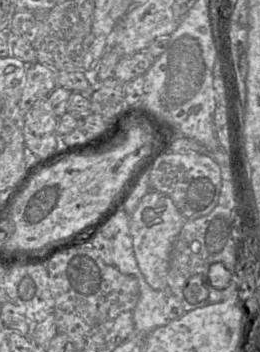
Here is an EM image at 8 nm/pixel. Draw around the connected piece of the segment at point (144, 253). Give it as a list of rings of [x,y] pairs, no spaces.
[[[150,190],[130,216],[129,227],[135,258],[147,283],[155,290],[168,288],[172,247],[186,221],[172,199],[156,190]]]

